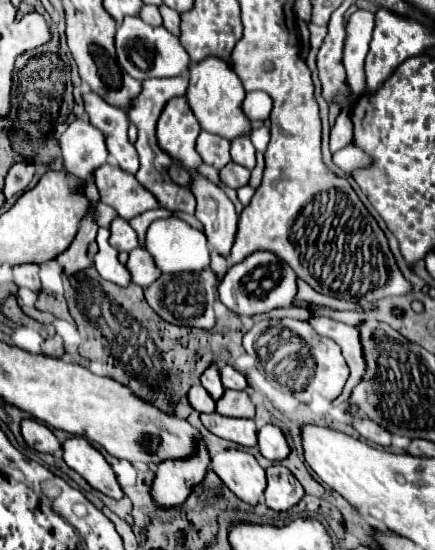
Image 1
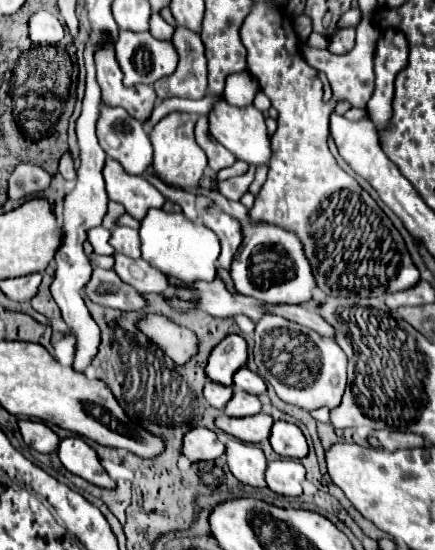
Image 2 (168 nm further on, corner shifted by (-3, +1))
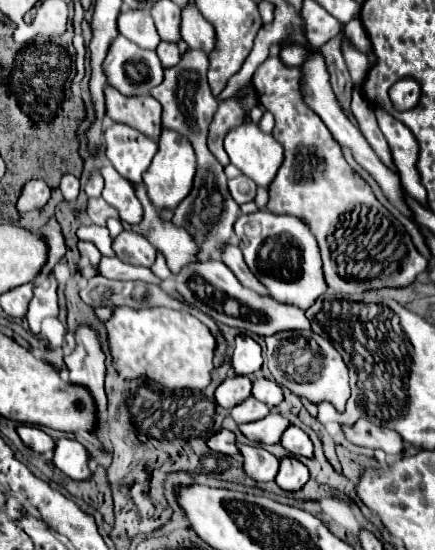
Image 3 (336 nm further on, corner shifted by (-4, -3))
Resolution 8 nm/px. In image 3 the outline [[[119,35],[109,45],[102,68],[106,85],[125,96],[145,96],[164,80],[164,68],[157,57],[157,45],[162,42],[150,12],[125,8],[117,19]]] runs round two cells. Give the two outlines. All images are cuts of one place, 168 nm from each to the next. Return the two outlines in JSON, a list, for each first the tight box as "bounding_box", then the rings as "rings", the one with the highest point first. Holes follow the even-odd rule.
[{"bounding_box":[117,8,162,51],"rings":[[[125,8],[117,19],[118,32],[139,48],[156,51],[162,42],[150,12]]]},{"bounding_box":[102,35,164,96],"rings":[[[117,35],[114,42],[109,45],[109,50],[102,68],[106,79],[106,85],[119,91],[125,96],[145,96],[150,94],[154,86],[158,86],[164,80],[164,68],[157,57],[156,51],[139,48],[125,36]]]}]

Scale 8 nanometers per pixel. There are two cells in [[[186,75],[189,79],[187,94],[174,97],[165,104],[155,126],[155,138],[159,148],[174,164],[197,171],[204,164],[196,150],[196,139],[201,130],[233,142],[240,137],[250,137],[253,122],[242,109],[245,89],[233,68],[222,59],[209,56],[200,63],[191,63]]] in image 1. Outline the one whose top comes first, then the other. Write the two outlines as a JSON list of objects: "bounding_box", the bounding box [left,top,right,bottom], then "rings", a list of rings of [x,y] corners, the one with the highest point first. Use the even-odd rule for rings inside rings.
[{"bounding_box":[186,56,253,142],"rings":[[[209,56],[200,63],[191,63],[186,75],[189,79],[186,100],[202,131],[226,139],[227,142],[251,136],[253,122],[242,109],[246,92],[231,66],[222,59]]]},{"bounding_box":[156,96,204,171],"rings":[[[186,96],[174,97],[165,104],[157,120],[156,143],[174,164],[197,171],[204,164],[196,150],[196,139],[201,130]]]}]

